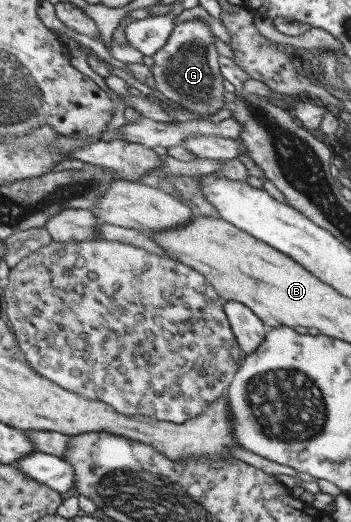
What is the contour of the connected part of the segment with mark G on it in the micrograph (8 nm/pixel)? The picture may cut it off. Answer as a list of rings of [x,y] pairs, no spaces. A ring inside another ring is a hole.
[[[202,19],[173,24],[166,43],[151,55],[153,64],[149,71],[153,76],[156,90],[168,100],[180,104],[185,111],[198,114],[200,117],[208,117],[220,108],[227,107],[223,97],[223,78],[216,63],[217,56],[214,36]]]

